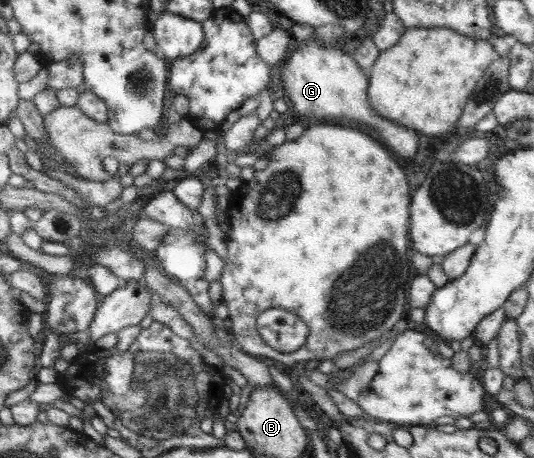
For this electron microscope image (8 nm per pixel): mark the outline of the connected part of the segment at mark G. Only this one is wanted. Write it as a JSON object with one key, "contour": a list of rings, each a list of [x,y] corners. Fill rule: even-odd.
{"contour":[[[312,38],[289,53],[281,68],[282,83],[288,103],[301,115],[315,119],[349,119],[373,127],[385,141],[385,145],[401,155],[403,159],[413,159],[417,155],[417,135],[415,131],[391,125],[387,117],[381,117],[371,107],[368,99],[368,77],[361,67],[343,52],[339,44],[323,44]]]}

